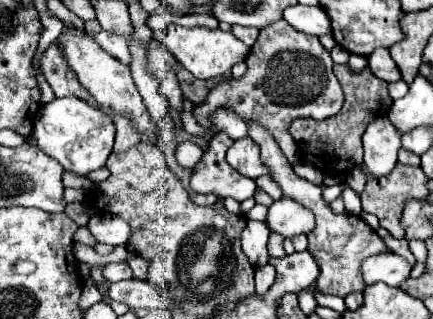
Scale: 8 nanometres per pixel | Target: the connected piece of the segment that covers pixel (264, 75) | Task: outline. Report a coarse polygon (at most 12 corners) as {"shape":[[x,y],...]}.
{"shape":[[282,19],[260,31],[240,79],[194,117],[230,107],[260,121],[286,159],[300,117],[326,119],[344,95],[318,37]]}

